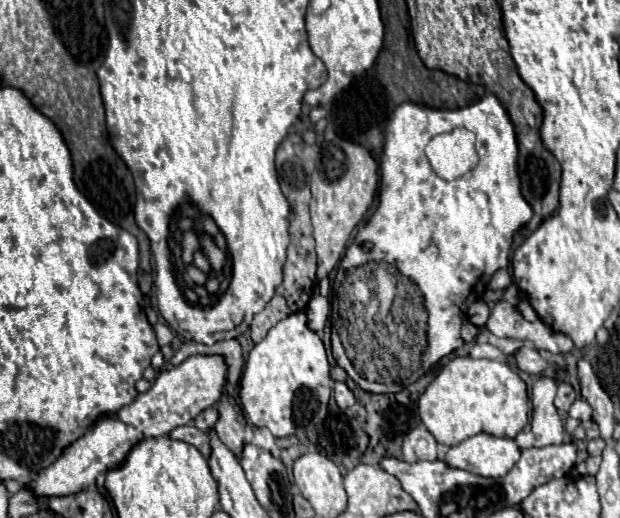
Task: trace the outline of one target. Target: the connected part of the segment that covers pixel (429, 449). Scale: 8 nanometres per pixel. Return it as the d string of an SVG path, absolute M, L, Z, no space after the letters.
M420 424L404 436L402 444L402 460L404 462L420 462L420 460L436 460L436 440L434 436Z

